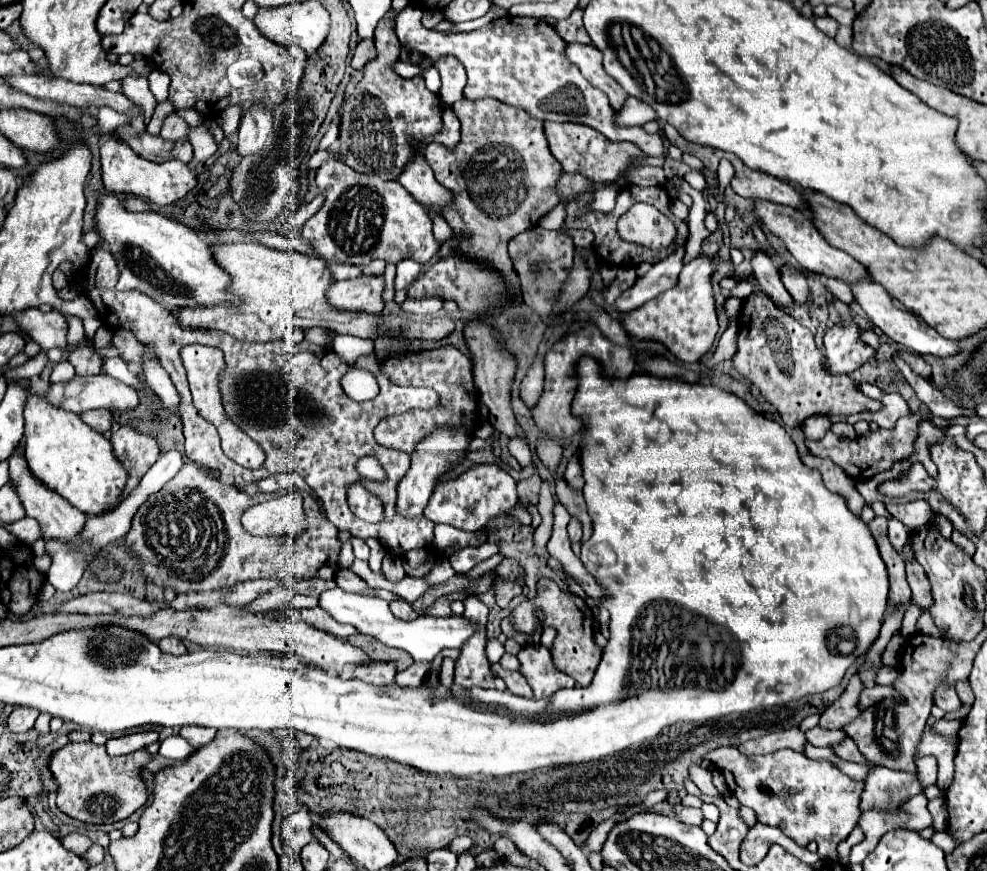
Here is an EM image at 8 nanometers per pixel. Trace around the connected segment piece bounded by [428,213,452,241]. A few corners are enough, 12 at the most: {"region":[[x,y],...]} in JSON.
{"region":[[428,213],[438,241],[448,241],[452,229],[440,213]]}

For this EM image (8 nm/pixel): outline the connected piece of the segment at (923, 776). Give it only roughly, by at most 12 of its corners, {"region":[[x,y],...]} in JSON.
{"region":[[934,757],[918,759],[922,787],[936,783],[938,763]]}

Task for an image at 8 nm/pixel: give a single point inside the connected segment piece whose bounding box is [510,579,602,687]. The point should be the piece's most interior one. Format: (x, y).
(574, 652)

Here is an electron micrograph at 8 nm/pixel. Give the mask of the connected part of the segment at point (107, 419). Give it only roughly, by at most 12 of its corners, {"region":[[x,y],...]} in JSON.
{"region":[[108,409],[80,413],[80,419],[94,431],[112,427]]}

